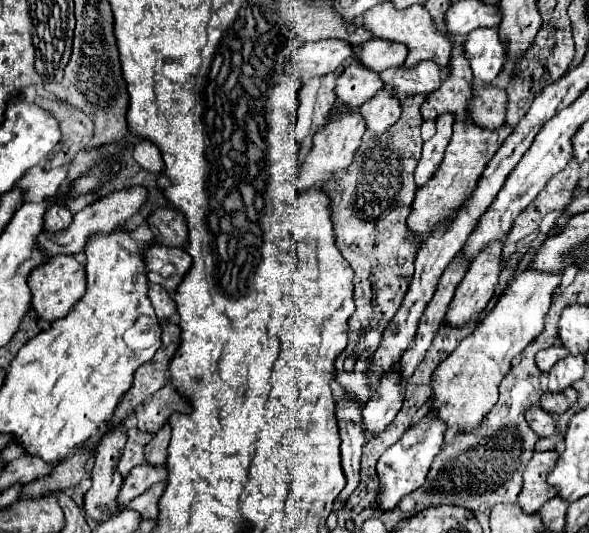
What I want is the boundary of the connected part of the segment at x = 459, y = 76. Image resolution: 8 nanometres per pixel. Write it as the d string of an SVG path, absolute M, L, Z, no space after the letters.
M463 45L453 47L453 61L449 61L449 77L443 77L441 87L427 95L421 113L423 119L435 119L441 113L455 113L457 119L467 115L467 101L471 99L473 73L469 69L469 61L465 61Z

